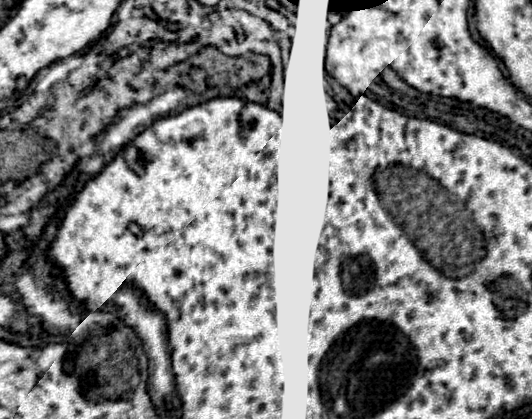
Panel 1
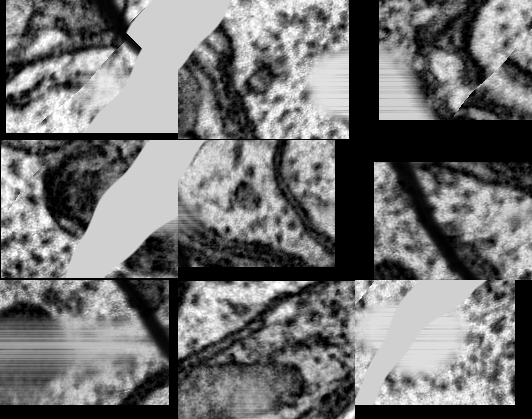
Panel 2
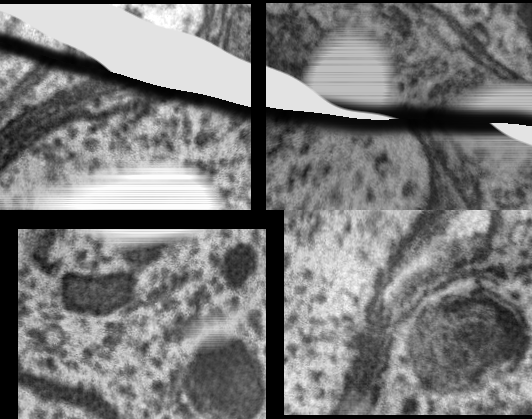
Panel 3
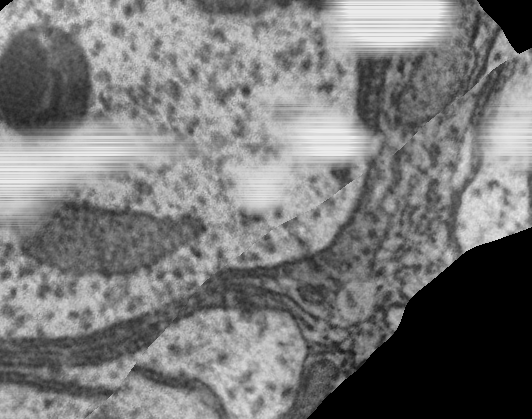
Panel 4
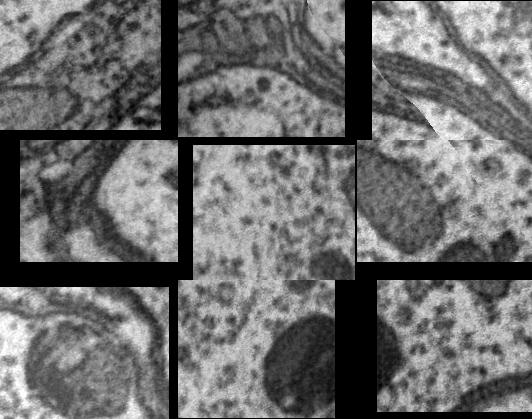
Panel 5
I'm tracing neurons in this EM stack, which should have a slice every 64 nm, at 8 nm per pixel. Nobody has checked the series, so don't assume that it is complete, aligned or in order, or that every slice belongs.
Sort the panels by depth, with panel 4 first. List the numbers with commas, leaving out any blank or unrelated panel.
4, 1, 5, 2, 3

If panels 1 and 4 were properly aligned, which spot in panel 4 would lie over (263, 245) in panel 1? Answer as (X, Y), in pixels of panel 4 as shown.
(174, 134)

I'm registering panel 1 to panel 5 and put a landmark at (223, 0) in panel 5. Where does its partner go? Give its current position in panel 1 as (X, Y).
(213, 37)

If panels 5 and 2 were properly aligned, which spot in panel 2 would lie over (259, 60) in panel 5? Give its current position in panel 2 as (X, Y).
(109, 39)

